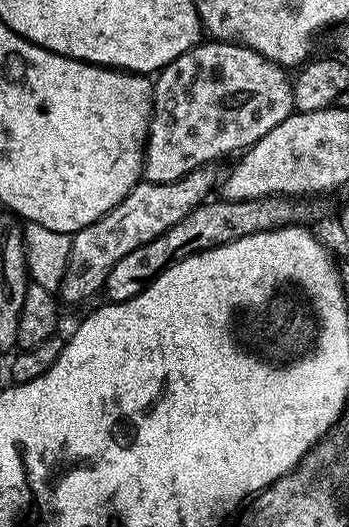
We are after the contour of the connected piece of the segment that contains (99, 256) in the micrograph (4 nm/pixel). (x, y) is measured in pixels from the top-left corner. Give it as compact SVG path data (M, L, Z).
M213 166L196 168L175 182L136 184L119 206L103 214L103 218L91 222L91 226L72 233L71 258L59 289L60 299L69 304L81 304L96 292L98 295L104 289L107 274L111 274L111 266L115 266L119 258L131 254L131 250L139 250L139 246L147 246L151 238L159 238L159 234L171 230L175 222L183 222L191 210L214 195L219 184L215 169Z

